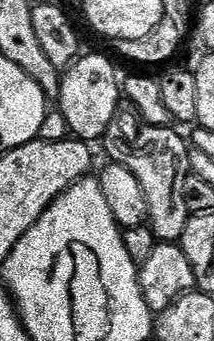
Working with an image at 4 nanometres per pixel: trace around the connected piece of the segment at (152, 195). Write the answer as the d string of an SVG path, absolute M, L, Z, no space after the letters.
M120 112L104 132L101 147L103 146L104 152L111 157L108 159L114 165L129 168L129 172L137 176L137 184L141 184L141 192L145 192L147 201L147 222L156 239L159 242L178 243L183 237L188 220L188 215L181 212L177 205L177 191L181 181L179 158L188 157L189 146L184 135L182 138L177 131L170 130L169 127L167 124L144 122L142 117L134 112Z

